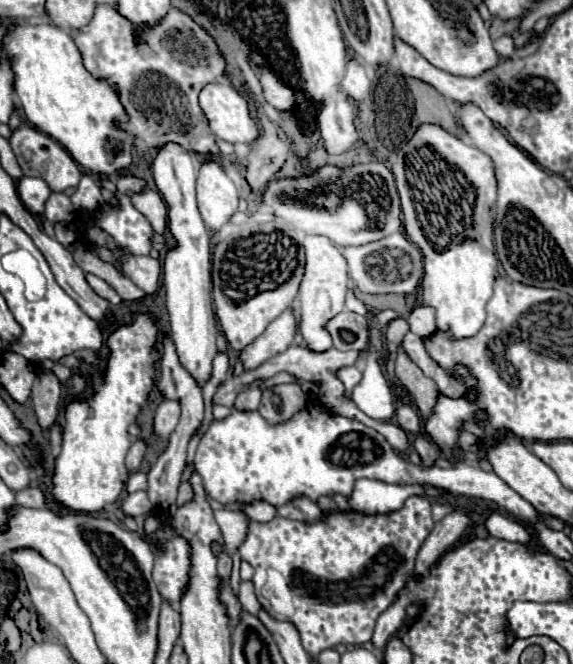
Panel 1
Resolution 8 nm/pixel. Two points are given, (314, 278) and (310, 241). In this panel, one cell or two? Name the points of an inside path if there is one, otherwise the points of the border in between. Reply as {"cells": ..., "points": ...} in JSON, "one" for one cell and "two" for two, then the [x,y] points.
{"cells":"one","points":[[314,261]]}

